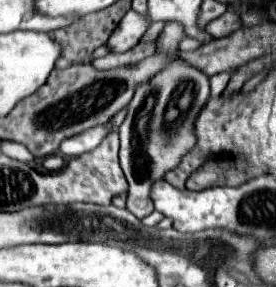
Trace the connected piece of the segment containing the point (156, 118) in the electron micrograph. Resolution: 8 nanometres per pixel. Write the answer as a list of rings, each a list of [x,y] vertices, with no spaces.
[[[165,22],[157,38],[157,52],[167,52],[167,66],[157,72],[157,76],[135,88],[135,96],[127,106],[127,116],[119,126],[119,160],[129,182],[127,210],[133,212],[137,218],[145,218],[153,212],[153,204],[149,198],[151,184],[155,180],[161,180],[165,172],[175,168],[179,164],[179,158],[183,158],[185,152],[195,146],[195,116],[209,100],[209,76],[205,76],[205,72],[201,72],[199,68],[179,60],[179,42],[183,38],[183,24]]]

